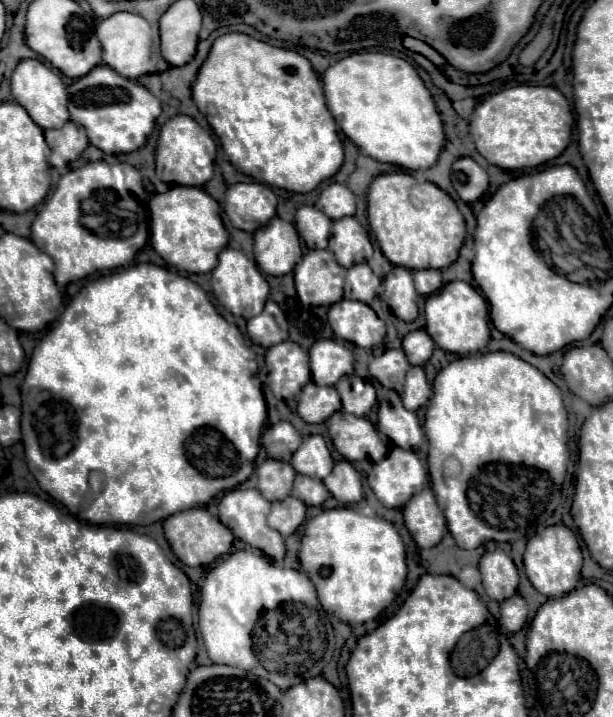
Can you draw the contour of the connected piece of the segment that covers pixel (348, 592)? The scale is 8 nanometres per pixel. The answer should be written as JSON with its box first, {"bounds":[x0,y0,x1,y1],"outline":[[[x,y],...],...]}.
{"bounds":[299,508,407,624],"outline":[[[351,508],[323,510],[305,524],[299,548],[301,568],[317,588],[321,606],[345,624],[377,618],[401,592],[407,576],[405,546],[395,526]]]}

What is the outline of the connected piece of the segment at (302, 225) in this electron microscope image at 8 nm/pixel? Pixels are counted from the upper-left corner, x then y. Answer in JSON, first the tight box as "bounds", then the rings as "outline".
{"bounds":[295,206,331,248],"outline":[[[301,206],[295,212],[295,226],[307,248],[327,248],[331,236],[331,218],[323,216],[315,206]]]}

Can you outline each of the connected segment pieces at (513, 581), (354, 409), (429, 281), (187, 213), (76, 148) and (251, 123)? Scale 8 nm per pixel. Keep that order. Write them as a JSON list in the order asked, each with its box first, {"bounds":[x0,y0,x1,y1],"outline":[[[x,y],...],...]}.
[{"bounds":[479,550,519,602],"outline":[[[493,550],[481,556],[479,570],[483,576],[483,588],[489,598],[503,602],[517,594],[519,572],[511,556],[503,550]]]},{"bounds":[335,374,375,416],"outline":[[[357,374],[343,376],[343,380],[339,380],[335,388],[341,396],[345,412],[351,412],[355,416],[367,416],[375,404],[375,388]]]},{"bounds":[413,270,443,296],"outline":[[[417,270],[413,272],[413,280],[415,280],[415,290],[423,296],[429,296],[443,286],[439,270]]]},{"bounds":[149,186,229,274],"outline":[[[173,186],[165,194],[155,194],[149,201],[149,210],[150,244],[167,264],[189,274],[205,274],[215,268],[219,252],[229,242],[229,234],[223,226],[219,204],[204,188]]]},{"bounds":[44,122,89,162],"outline":[[[67,122],[59,130],[45,130],[44,136],[49,148],[67,162],[77,160],[81,156],[81,152],[89,146],[85,128],[75,122]]]},{"bounds":[193,34,343,194],"outline":[[[247,34],[219,36],[197,74],[193,100],[223,100],[223,104],[227,104],[227,108],[223,108],[223,124],[219,124],[217,134],[223,136],[221,148],[237,170],[263,184],[305,194],[315,190],[325,178],[331,178],[343,164],[343,146],[337,136],[337,124],[327,110],[321,82],[309,60],[297,52],[275,48]]]}]

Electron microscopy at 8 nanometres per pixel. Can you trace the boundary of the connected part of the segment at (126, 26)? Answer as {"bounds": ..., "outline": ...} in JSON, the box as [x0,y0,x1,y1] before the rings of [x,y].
{"bounds":[97,12,155,80],"outline":[[[117,12],[101,20],[97,26],[97,40],[101,42],[103,62],[121,76],[137,80],[143,74],[155,72],[151,64],[151,26],[143,16],[131,12]]]}

